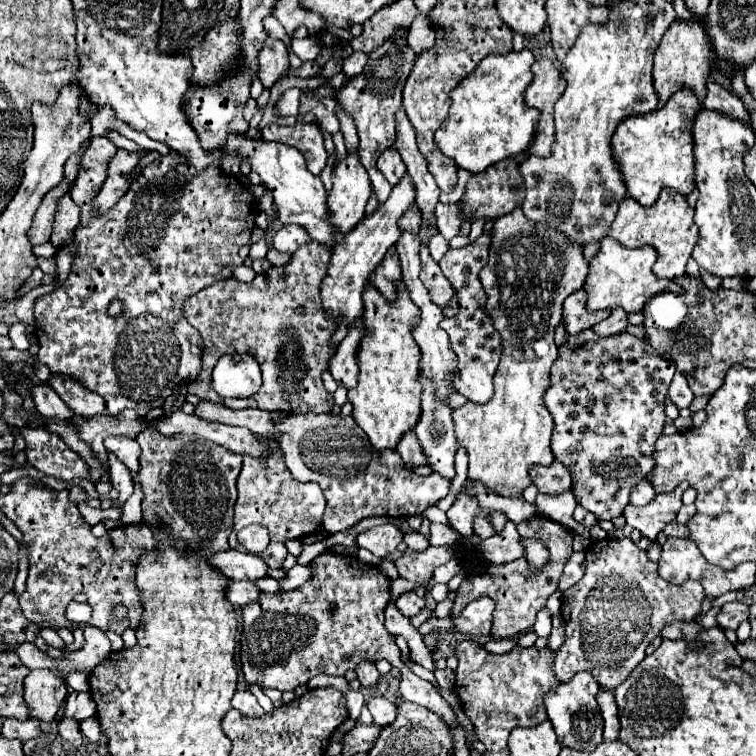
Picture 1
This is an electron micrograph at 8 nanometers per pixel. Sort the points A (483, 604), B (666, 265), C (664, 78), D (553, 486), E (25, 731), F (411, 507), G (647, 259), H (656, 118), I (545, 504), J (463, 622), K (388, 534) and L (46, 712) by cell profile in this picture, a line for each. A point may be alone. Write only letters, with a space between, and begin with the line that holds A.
A J
B
C
D
E
F
G
H
I
K
L

